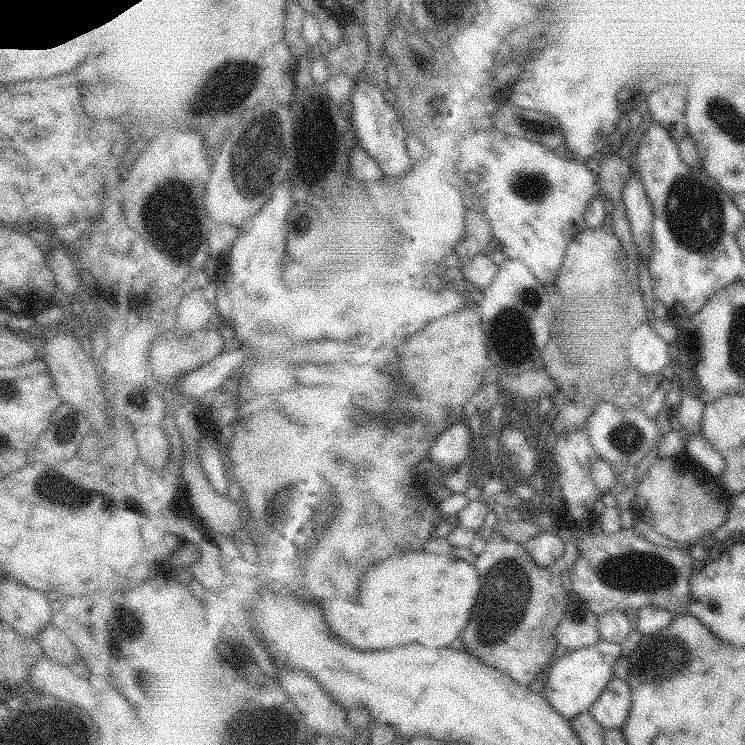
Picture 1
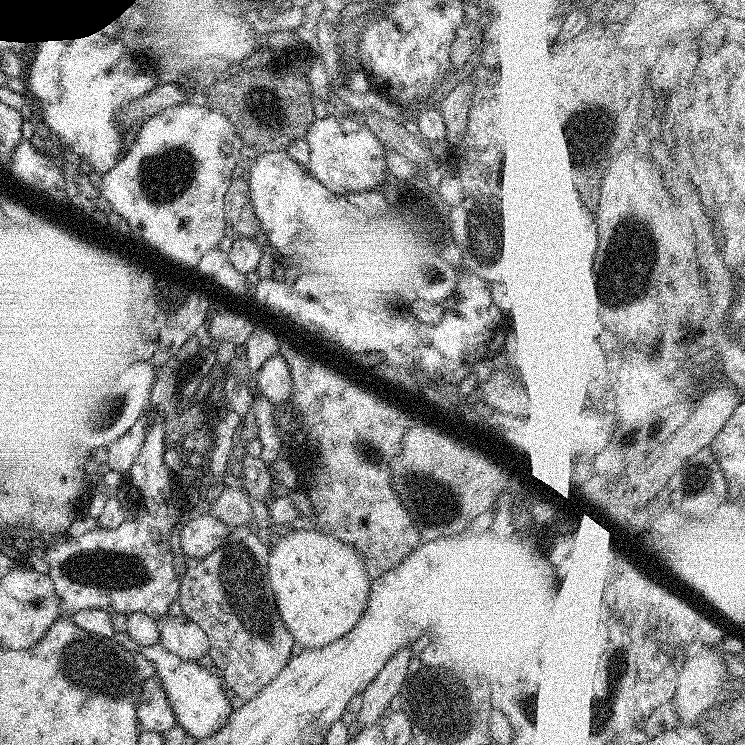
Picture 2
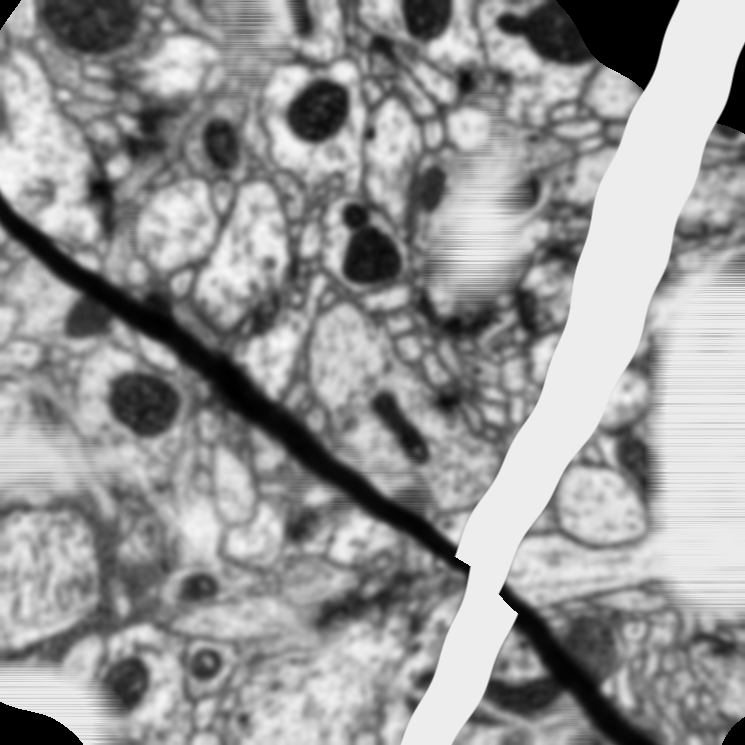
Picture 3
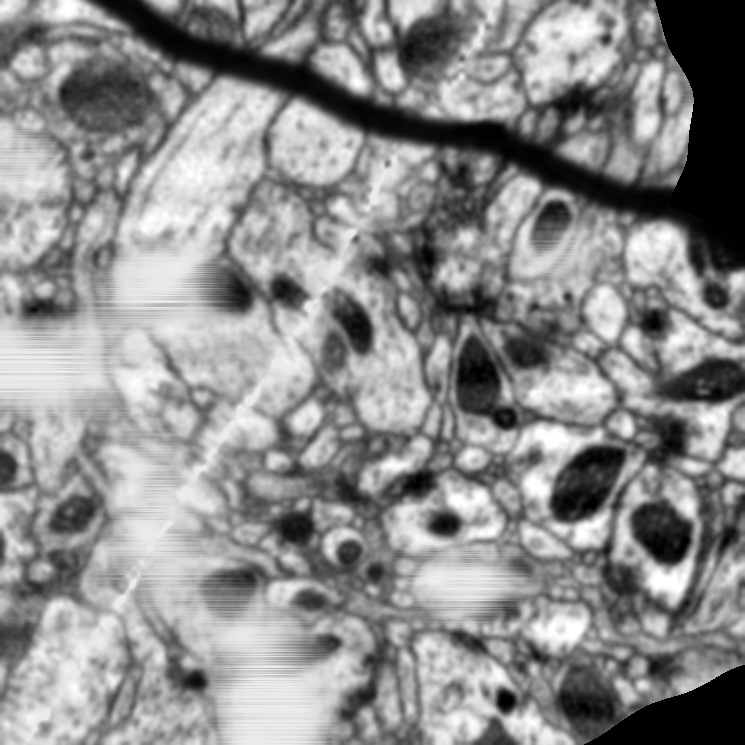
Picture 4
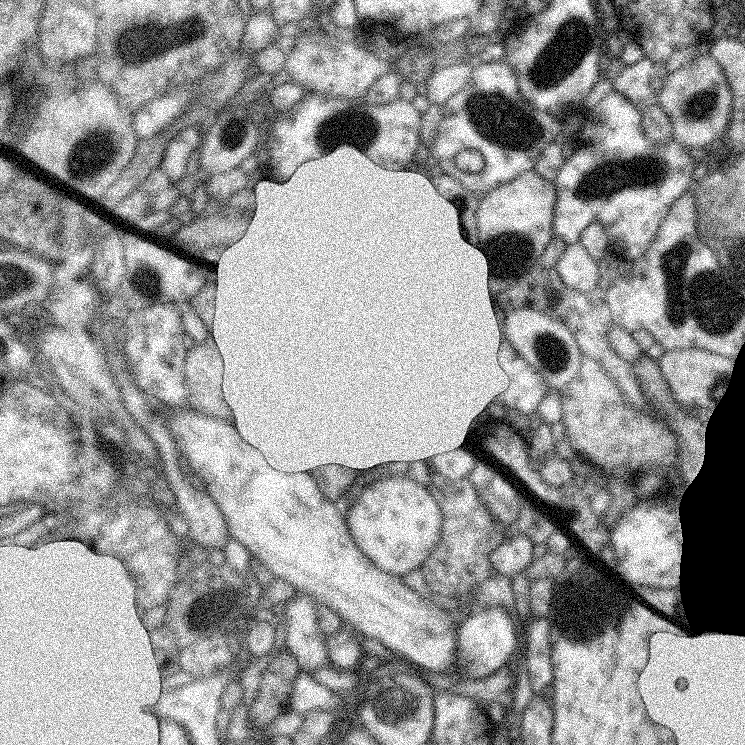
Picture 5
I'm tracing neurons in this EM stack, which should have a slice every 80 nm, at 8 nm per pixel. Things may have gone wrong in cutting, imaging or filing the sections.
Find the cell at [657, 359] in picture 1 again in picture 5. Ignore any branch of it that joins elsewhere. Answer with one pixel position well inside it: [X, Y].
[577, 269]

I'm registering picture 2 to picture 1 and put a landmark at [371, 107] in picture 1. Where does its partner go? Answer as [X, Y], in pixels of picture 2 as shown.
[349, 144]

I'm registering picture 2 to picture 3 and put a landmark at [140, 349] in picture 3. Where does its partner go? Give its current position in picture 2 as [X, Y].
[594, 222]

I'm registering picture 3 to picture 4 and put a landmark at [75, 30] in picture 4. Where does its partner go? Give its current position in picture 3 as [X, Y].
[627, 691]

